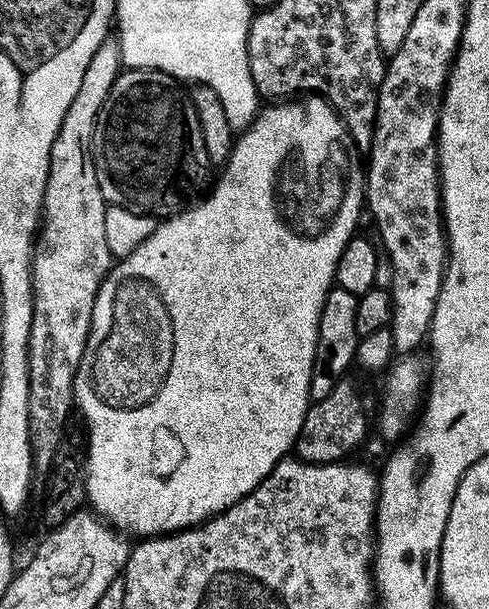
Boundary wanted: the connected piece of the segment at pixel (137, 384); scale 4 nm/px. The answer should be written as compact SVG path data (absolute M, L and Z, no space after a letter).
M305 96L305 97L302 97L302 98L301 98L301 99L300 99L300 100L285 100L285 101L282 101L282 102L281 102L281 103L280 103L280 104L269 104L269 105L266 105L266 106L269 106L269 107L267 107L267 108L266 108L266 110L265 110L265 107L264 107L264 109L262 109L262 110L261 110L261 111L260 111L260 113L258 113L258 115L257 115L257 117L256 117L256 119L255 119L255 121L254 121L254 123L253 123L253 125L252 125L252 126L250 126L250 127L248 127L248 129L246 129L246 130L245 130L245 131L244 131L244 133L242 133L242 134L241 134L241 135L240 135L240 137L238 137L238 138L237 138L237 139L236 139L236 141L234 141L234 143L233 143L233 151L231 151L231 153L230 153L230 154L229 154L229 159L228 159L228 160L227 160L227 161L225 161L225 162L224 162L224 164L223 164L223 170L225 170L225 175L223 175L223 176L222 176L222 178L221 178L221 179L219 179L219 180L218 180L218 182L217 182L217 187L215 187L215 188L214 188L214 190L213 190L213 195L211 195L211 196L210 196L210 198L205 198L205 199L203 199L203 200L202 200L202 202L201 202L201 203L199 203L199 204L198 204L198 206L193 206L193 207L191 207L191 208L190 208L190 210L185 210L185 211L183 211L183 212L182 212L182 214L177 214L177 213L174 213L174 214L173 214L173 215L172 215L172 216L169 216L169 217L173 217L173 216L174 216L174 218L169 218L169 219L167 219L167 220L166 220L166 222L165 222L165 223L163 223L163 224L162 224L162 226L161 226L161 227L159 227L159 228L158 228L158 230L157 230L157 231L156 231L156 229L154 229L154 230L153 230L153 231L152 231L152 233L150 233L150 235L149 235L149 237L148 237L148 238L147 238L147 239L145 239L145 241L143 241L143 242L141 242L141 243L140 243L140 244L139 244L139 245L137 245L137 246L136 246L136 249L135 249L135 250L134 250L134 251L133 251L133 253L132 253L132 254L131 254L131 255L130 255L130 256L129 256L129 257L128 257L128 259L127 259L127 261L126 261L126 262L125 262L125 263L124 263L124 265L122 265L122 266L125 266L125 265L126 265L126 266L125 266L125 267L123 267L123 268L122 268L122 270L121 270L121 275L119 275L119 276L118 276L118 278L117 278L117 282L118 282L118 284L119 284L119 285L121 285L121 286L117 286L117 282L116 282L116 280L115 280L115 279L113 279L113 276L107 276L107 277L105 277L105 278L104 278L104 279L103 279L103 280L102 280L102 281L101 281L101 287L100 287L100 288L99 288L99 292L98 292L98 293L97 293L97 295L96 295L96 296L95 296L95 308L94 308L94 309L93 309L93 311L92 311L92 312L91 312L91 328L90 328L90 329L89 329L89 335L88 335L88 336L87 336L87 344L86 344L86 345L85 345L85 347L84 347L84 348L83 348L83 360L79 360L79 368L78 368L78 369L77 369L77 371L76 371L76 372L75 372L75 380L74 380L74 381L73 381L73 401L74 401L74 403L75 403L75 410L76 410L76 413L77 413L77 414L78 414L78 415L79 415L79 414L80 414L80 413L81 413L81 418L82 418L82 420L83 420L83 421L85 421L85 430L86 430L86 432L87 432L87 433L89 433L89 443L87 443L87 444L86 444L86 446L85 446L85 454L86 454L86 458L85 458L85 462L84 462L84 458L83 458L83 469L84 469L84 472L85 472L85 496L86 496L86 499L87 499L87 502L88 502L88 505L89 505L89 506L90 506L90 507L91 507L91 509L92 509L92 511L93 511L93 513L94 513L94 514L96 514L96 515L97 515L97 517L98 517L98 518L100 518L100 519L102 519L102 520L104 520L104 521L105 521L105 522L106 522L106 523L108 523L108 525L110 525L110 526L112 526L112 527L114 527L114 528L116 528L116 529L118 529L118 530L120 530L120 531L122 531L122 532L128 532L128 533L129 533L129 534L130 534L130 535L133 535L133 534L137 534L137 535L136 535L136 537L137 537L137 538L138 538L138 539L143 539L143 538L156 538L156 537L157 537L157 535L158 535L158 534L174 534L174 532L175 532L175 531L176 531L176 530L188 530L188 529L189 529L189 527L191 527L191 526L200 526L200 525L201 525L201 523L202 523L202 522L206 522L206 521L207 521L207 520L208 520L208 518L214 518L214 517L215 517L215 515L216 515L216 514L219 514L219 513L221 513L221 511L223 511L223 510L226 510L226 508L227 508L227 507L229 507L229 506L233 506L233 505L234 505L234 504L236 504L236 502L238 502L238 500L239 500L239 499L240 499L240 498L242 498L242 497L243 497L243 496L247 496L247 495L248 495L248 494L249 494L249 493L251 493L251 492L252 492L252 490L254 490L254 488L255 488L255 487L257 487L257 486L258 486L258 484L259 484L259 483L260 483L260 482L262 482L262 480L263 480L263 479L265 479L265 478L266 478L266 477L267 477L267 475L269 475L269 474L270 474L270 473L271 473L271 471L272 471L272 470L273 470L273 469L274 469L274 468L275 468L275 464L276 464L276 463L277 463L277 462L279 462L279 461L281 461L281 459L282 459L282 458L284 458L284 457L286 457L286 455L288 455L288 454L289 454L289 453L290 453L290 451L292 451L292 450L293 450L293 449L294 449L294 446L295 446L295 443L296 443L296 441L297 441L297 434L298 434L298 432L299 432L299 431L301 431L301 429L302 429L302 428L303 428L303 420L304 420L304 419L305 419L305 414L306 414L306 412L308 412L308 411L309 411L309 407L310 407L310 405L311 405L311 399L310 399L310 397L309 397L309 389L310 389L310 388L311 388L311 376L312 376L312 375L313 375L313 365L314 365L314 364L315 364L315 356L316 356L316 355L317 355L317 337L318 337L318 336L319 336L319 320L320 320L320 319L321 319L321 313L322 313L322 312L323 312L323 304L324 304L324 303L325 303L325 301L326 301L326 300L327 300L327 296L328 296L328 295L329 295L329 292L330 292L330 290L332 290L332 289L334 289L334 286L335 286L335 279L336 279L336 277L337 277L337 265L338 265L338 264L339 264L339 262L340 262L340 256L341 256L341 254L342 254L342 253L343 253L343 251L344 251L344 250L345 250L345 246L346 246L346 245L348 245L348 243L349 243L349 242L350 242L350 241L352 241L352 240L353 240L353 239L354 239L354 237L355 237L355 235L356 235L356 234L357 234L357 233L358 233L358 230L357 230L357 221L359 221L359 220L360 220L360 218L361 218L361 214L362 214L362 218L363 218L363 207L364 207L364 206L365 206L365 205L366 205L366 200L365 200L365 170L364 170L364 169L362 169L362 167L360 167L360 168L359 168L359 167L357 167L357 162L356 162L356 160L355 160L355 159L353 159L353 158L352 158L352 156L351 156L351 155L349 155L349 154L348 154L348 150L349 150L349 146L350 146L350 147L351 147L351 139L350 139L350 136L349 136L349 132L348 132L348 130L346 130L346 129L345 129L345 124L344 124L344 122L342 122L342 121L341 121L341 119L340 119L340 118L338 118L338 116L337 116L337 112L336 112L336 110L334 110L334 109L333 109L333 107L332 107L332 106L330 106L330 105L329 105L329 103L328 103L328 102L326 102L326 101L325 101L325 99L324 99L324 98L322 98L322 97L320 97L320 96Z

